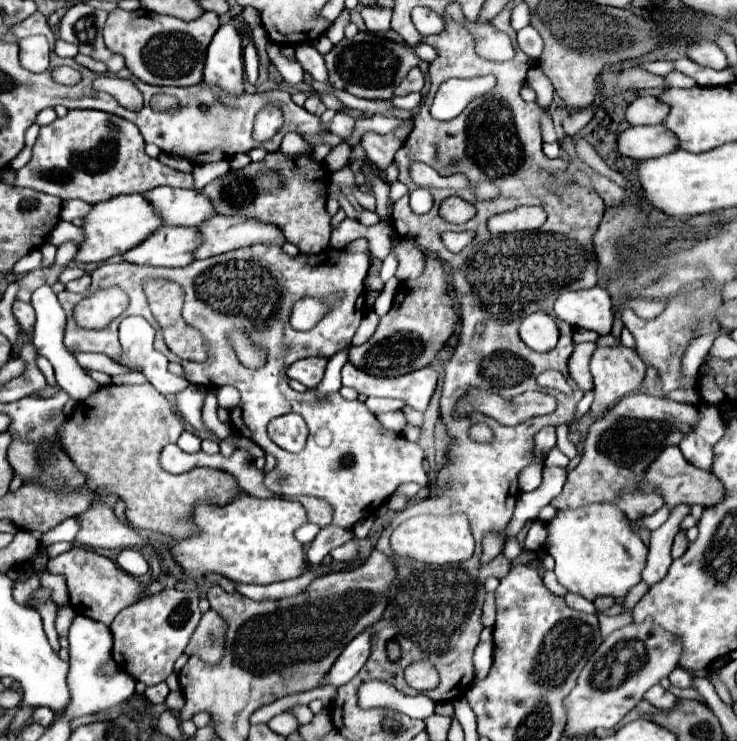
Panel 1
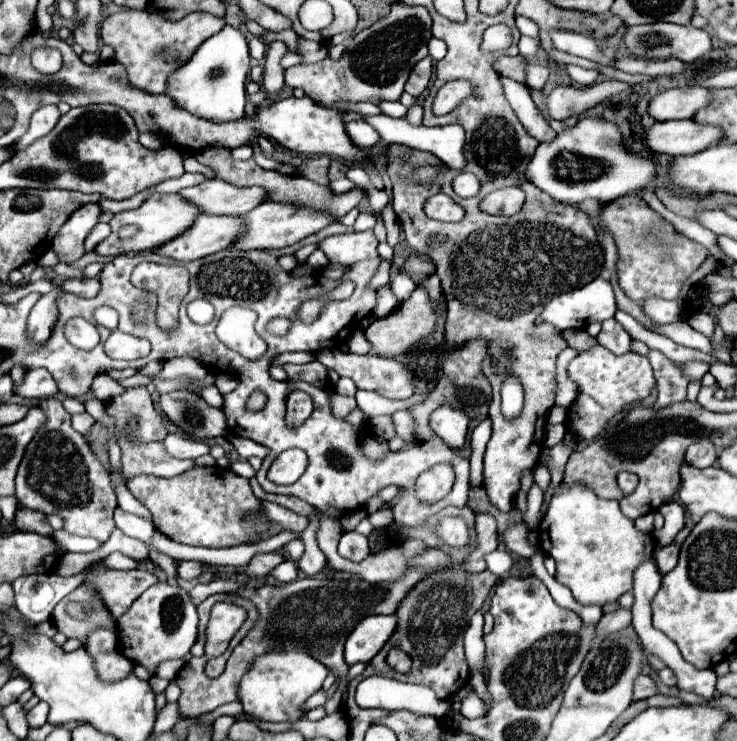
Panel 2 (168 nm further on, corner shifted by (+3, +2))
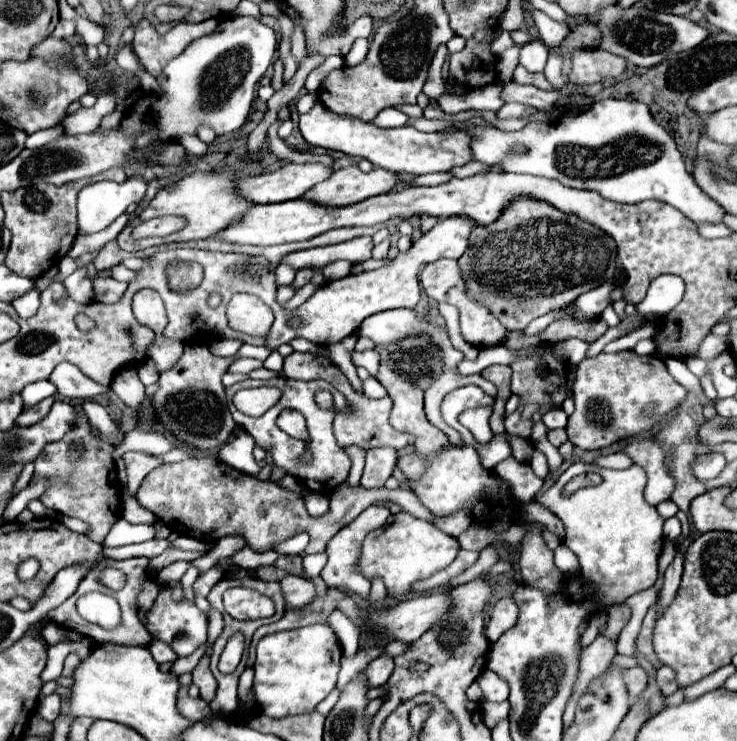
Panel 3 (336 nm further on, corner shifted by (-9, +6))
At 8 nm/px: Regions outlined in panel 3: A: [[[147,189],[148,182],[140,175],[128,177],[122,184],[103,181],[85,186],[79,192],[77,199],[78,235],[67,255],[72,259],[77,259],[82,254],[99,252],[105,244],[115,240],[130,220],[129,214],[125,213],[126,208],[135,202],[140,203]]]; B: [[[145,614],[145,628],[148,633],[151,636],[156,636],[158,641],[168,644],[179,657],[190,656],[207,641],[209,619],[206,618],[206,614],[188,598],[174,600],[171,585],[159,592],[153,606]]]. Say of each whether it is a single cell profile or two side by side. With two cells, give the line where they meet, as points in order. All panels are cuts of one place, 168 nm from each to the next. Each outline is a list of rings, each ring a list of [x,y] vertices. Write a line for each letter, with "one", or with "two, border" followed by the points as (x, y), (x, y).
A: two, border (124, 213), (118, 215), (104, 229), (94, 233), (78, 235)
B: one

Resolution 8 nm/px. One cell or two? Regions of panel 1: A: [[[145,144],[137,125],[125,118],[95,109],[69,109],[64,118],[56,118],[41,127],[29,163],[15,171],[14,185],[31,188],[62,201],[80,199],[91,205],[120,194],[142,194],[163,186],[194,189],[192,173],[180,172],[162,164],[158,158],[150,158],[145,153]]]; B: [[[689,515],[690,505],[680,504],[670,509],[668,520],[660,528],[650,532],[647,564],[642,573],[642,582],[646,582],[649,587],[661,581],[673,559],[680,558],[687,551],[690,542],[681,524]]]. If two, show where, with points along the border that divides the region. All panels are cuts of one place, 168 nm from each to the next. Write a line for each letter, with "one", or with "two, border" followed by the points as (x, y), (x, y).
A: one
B: two, border (680, 528), (672, 541), (671, 555), (674, 558)

